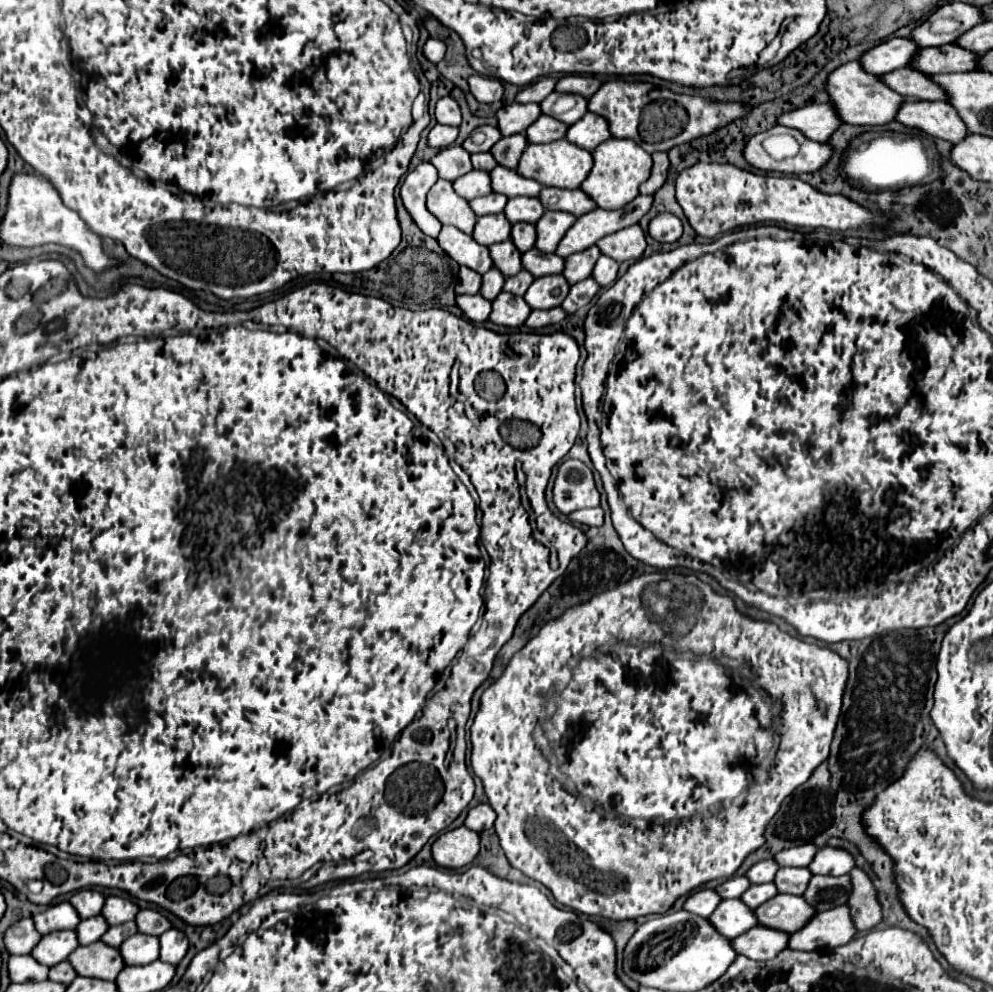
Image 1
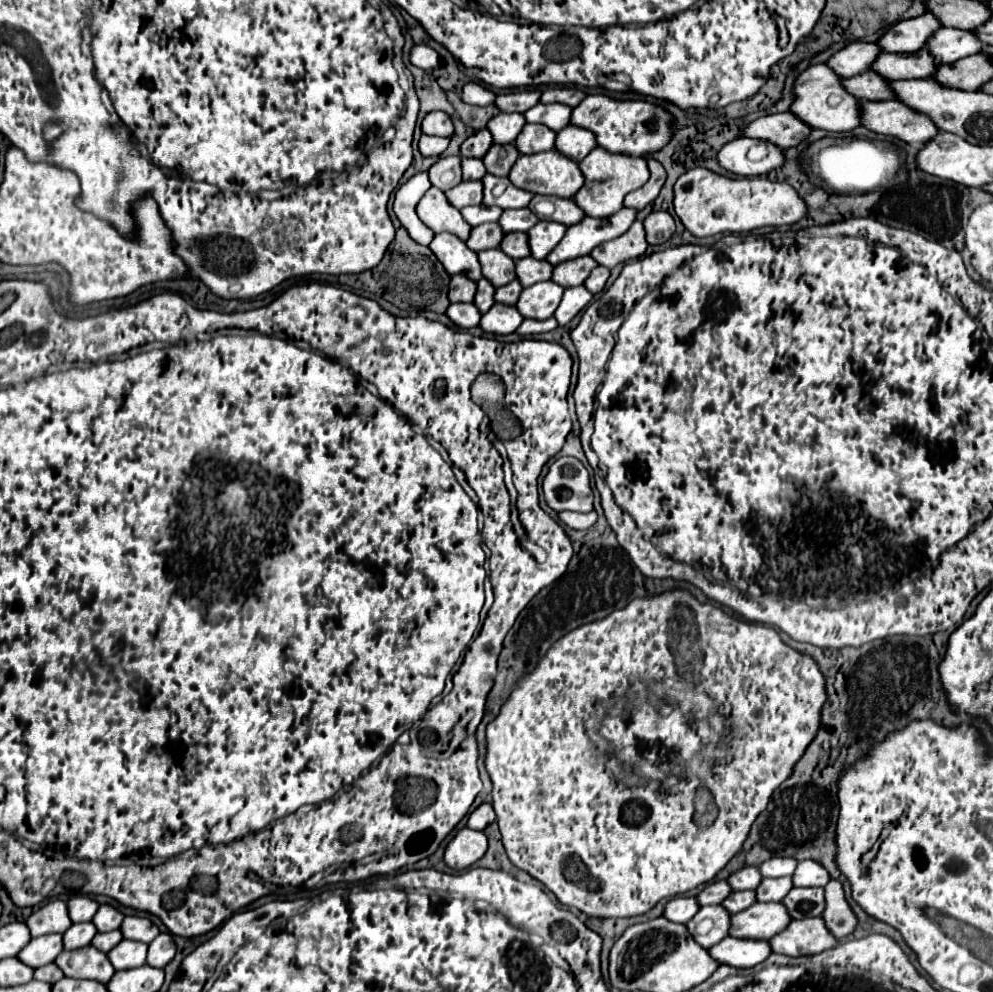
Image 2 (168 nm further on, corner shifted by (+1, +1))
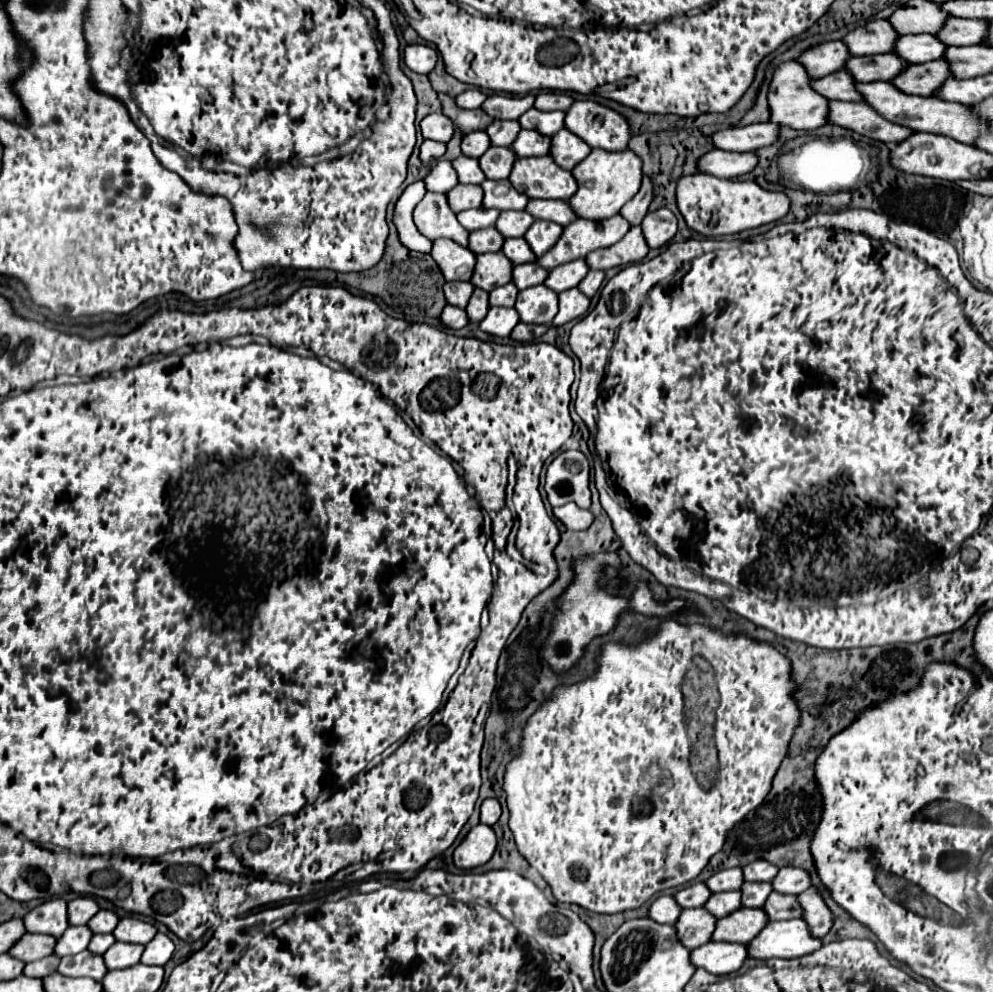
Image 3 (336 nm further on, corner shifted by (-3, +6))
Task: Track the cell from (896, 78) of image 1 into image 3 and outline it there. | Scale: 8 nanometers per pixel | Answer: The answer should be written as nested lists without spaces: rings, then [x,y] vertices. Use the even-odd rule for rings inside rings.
[[[843,69],[815,81],[815,89],[827,99],[841,99],[841,101],[863,101],[863,95],[857,91],[857,81],[853,75]]]

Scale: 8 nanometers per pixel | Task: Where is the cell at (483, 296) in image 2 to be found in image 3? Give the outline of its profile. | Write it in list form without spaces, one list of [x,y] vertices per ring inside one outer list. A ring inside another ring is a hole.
[[[475,289],[471,301],[465,309],[467,309],[469,321],[473,321],[473,323],[483,321],[483,317],[487,315],[487,309],[489,309],[489,293],[483,289]]]

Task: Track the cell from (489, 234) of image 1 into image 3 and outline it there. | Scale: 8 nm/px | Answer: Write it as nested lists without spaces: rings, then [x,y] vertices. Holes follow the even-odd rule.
[[[487,227],[481,231],[473,231],[469,235],[469,249],[473,253],[489,253],[489,251],[501,251],[505,237],[495,229],[495,227]]]

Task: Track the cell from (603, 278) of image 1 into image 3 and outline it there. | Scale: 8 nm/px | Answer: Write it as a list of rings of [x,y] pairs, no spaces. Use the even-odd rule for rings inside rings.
[[[589,271],[587,273],[587,277],[579,283],[579,289],[587,295],[587,297],[593,297],[595,293],[597,293],[597,289],[601,287],[601,283],[603,283],[603,279],[605,279],[605,271]]]

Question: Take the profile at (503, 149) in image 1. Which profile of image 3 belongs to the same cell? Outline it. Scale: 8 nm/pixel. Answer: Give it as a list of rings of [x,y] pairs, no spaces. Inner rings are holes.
[[[489,147],[485,155],[479,159],[479,165],[485,173],[487,179],[507,179],[511,175],[513,163],[515,163],[515,153],[511,147]]]

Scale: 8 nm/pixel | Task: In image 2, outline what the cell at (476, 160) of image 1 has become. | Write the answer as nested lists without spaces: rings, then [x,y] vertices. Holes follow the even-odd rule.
[[[461,158],[463,180],[481,180],[485,176],[483,162],[479,158]]]

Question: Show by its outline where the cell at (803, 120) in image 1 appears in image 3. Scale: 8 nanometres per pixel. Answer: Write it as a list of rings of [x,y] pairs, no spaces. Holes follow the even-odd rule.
[[[767,121],[767,123],[753,123],[747,127],[731,127],[717,131],[713,135],[713,143],[717,149],[725,151],[757,151],[761,147],[773,145],[779,139],[781,125]]]

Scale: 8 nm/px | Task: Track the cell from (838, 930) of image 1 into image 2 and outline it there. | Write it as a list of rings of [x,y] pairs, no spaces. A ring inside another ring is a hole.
[[[803,918],[791,920],[783,932],[775,934],[771,940],[771,950],[775,954],[785,956],[803,956],[803,954],[819,954],[837,944],[835,936],[825,928],[823,918]]]

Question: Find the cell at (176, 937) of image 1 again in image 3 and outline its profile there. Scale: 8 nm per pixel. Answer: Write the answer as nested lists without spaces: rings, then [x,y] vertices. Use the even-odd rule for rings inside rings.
[[[157,933],[155,939],[151,939],[151,943],[145,945],[145,953],[141,957],[141,963],[143,965],[165,965],[171,955],[173,955],[173,941],[165,935],[165,933]]]

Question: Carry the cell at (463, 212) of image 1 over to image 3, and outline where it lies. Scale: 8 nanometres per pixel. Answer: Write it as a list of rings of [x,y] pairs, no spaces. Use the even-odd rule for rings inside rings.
[[[433,191],[425,193],[425,197],[415,207],[415,225],[431,241],[447,237],[467,247],[469,231],[457,221],[457,215],[449,207],[447,197],[443,193],[433,193]]]

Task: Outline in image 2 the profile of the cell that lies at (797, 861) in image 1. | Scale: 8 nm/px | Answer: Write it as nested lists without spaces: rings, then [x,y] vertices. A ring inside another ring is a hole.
[[[771,858],[759,866],[763,878],[783,878],[795,872],[797,860],[795,858]]]

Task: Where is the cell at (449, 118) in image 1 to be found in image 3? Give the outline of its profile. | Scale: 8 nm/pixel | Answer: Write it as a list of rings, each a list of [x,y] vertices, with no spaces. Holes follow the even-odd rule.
[[[431,113],[421,121],[421,133],[425,139],[447,143],[453,135],[453,121],[443,113]]]

